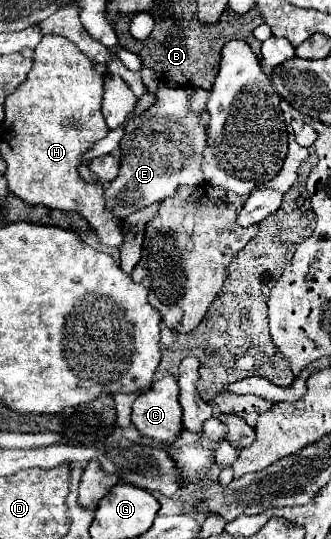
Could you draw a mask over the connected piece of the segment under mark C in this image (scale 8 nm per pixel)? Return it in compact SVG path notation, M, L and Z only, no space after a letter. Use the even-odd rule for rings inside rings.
M174 377L156 381L150 391L136 397L132 405L132 425L142 437L172 443L182 431L182 407L178 403L178 383Z

